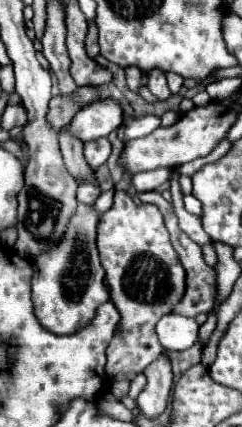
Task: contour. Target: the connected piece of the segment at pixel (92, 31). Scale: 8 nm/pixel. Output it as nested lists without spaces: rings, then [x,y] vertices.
[[[91,23],[89,25],[89,33],[85,39],[85,47],[87,47],[87,55],[91,55],[91,59],[95,59],[99,55],[99,43],[97,43],[97,27]]]

